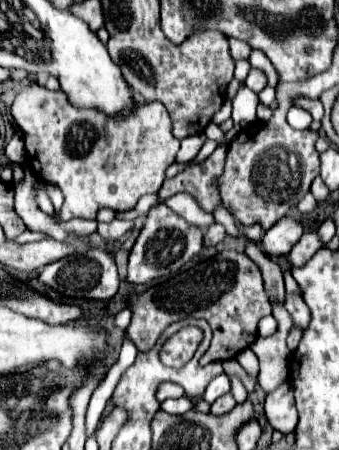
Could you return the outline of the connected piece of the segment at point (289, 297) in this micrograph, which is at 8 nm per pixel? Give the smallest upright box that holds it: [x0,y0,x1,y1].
[284,294,310,330]

